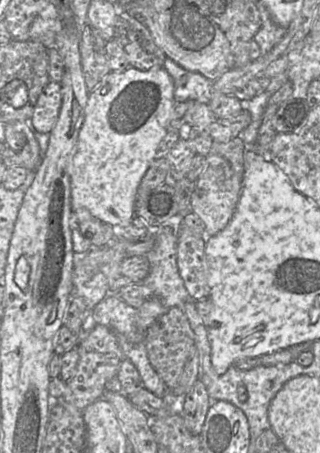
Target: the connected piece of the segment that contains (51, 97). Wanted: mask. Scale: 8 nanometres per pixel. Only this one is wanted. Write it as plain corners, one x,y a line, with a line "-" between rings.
50,82
39,96
29,122
39,133
50,133
57,122
62,103
61,85

